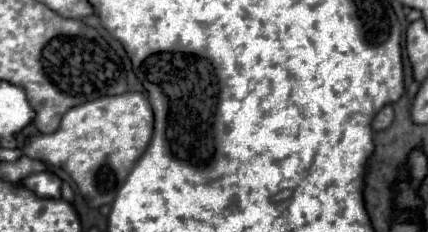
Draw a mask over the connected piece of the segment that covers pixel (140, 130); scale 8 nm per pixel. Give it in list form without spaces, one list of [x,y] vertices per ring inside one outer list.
[[[126,92],[120,96],[102,96],[92,102],[68,110],[58,132],[32,136],[24,144],[24,154],[62,168],[78,186],[88,206],[100,208],[112,204],[118,188],[144,154],[154,130],[154,114],[148,98],[140,92]]]

